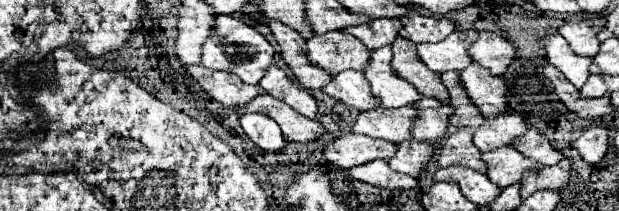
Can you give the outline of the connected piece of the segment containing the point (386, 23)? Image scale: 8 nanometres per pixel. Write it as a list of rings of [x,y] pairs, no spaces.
[[[374,18],[360,26],[348,26],[342,32],[356,36],[368,50],[376,50],[376,48],[392,44],[392,40],[398,36],[398,30],[400,30],[400,20]]]

